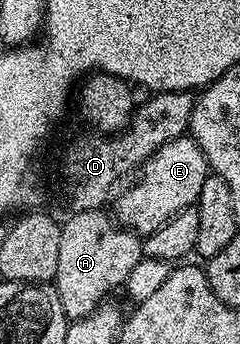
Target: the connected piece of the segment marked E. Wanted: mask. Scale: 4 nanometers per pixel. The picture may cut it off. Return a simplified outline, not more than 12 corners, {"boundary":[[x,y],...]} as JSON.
{"boundary":[[165,143],[114,198],[120,225],[146,235],[192,208],[205,151]]}

